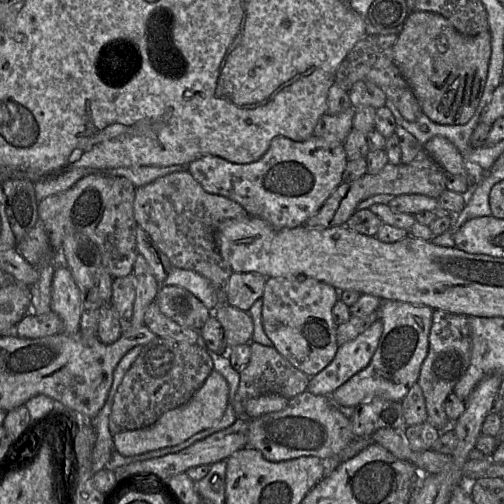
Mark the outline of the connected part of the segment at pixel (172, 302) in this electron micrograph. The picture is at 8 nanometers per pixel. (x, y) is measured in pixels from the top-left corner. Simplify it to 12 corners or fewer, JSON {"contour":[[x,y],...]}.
{"contour":[[161,285],[166,317],[198,331],[213,314],[191,292]]}

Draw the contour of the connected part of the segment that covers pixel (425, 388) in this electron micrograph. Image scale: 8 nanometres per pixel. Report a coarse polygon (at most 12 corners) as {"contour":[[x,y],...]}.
{"contour":[[434,310],[417,384],[428,421],[445,400],[471,356],[469,318]]}

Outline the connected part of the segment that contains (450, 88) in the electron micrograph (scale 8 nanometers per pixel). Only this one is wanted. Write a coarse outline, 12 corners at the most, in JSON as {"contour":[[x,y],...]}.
{"contour":[[412,11],[394,62],[433,122],[463,125],[491,34]]}

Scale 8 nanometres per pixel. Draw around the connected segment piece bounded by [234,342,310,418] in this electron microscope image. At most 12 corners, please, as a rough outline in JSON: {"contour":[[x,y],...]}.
{"contour":[[250,342],[239,372],[237,418],[264,394],[289,400],[307,391],[308,375],[274,346]]}

